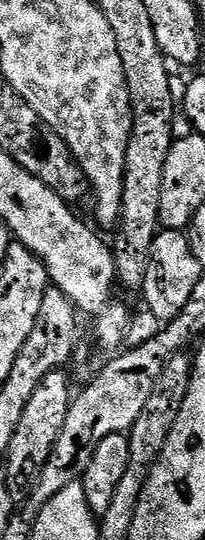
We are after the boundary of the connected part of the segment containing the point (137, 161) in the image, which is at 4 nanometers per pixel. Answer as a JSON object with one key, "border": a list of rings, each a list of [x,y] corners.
{"border":[[[173,101],[166,106],[133,104],[134,133],[130,136],[130,148],[126,152],[126,183],[122,189],[122,239],[116,246],[116,274],[126,286],[143,285],[147,259],[154,237],[160,230],[161,184],[164,180],[165,160],[171,152],[175,135],[170,135],[170,121],[176,106]]]}

